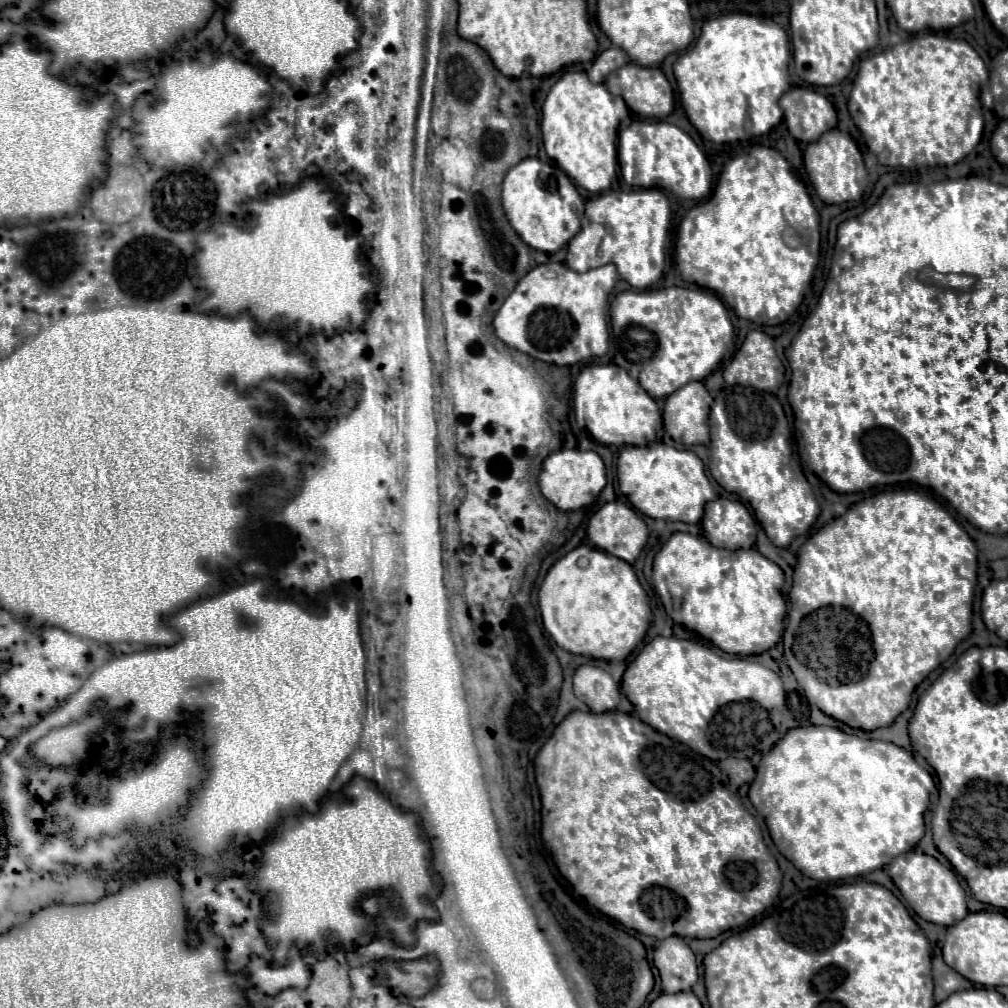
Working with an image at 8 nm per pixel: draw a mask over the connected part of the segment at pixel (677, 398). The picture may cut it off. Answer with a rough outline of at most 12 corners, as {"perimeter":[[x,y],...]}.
{"perimeter":[[689,382],[665,400],[677,444],[709,444],[711,394]]}

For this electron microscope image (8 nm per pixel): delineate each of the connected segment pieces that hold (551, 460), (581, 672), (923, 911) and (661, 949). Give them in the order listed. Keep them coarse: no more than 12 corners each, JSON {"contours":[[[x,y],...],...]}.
{"contours":[[[587,450],[543,460],[539,488],[559,510],[595,502],[605,464]],[[579,666],[573,690],[591,712],[619,704],[619,686],[603,668]],[[921,850],[887,874],[927,922],[953,926],[967,902],[953,870]],[[681,936],[653,954],[663,992],[691,990],[697,962]]]}

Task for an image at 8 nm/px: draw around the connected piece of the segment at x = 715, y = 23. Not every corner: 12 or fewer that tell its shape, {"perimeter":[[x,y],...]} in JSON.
{"perimeter":[[707,19],[673,64],[715,144],[767,134],[789,90],[787,32]]}

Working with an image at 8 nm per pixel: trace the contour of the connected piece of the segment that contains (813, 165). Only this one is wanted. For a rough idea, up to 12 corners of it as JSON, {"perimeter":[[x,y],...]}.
{"perimeter":[[829,130],[803,154],[827,204],[859,200],[866,167],[855,140]]}

